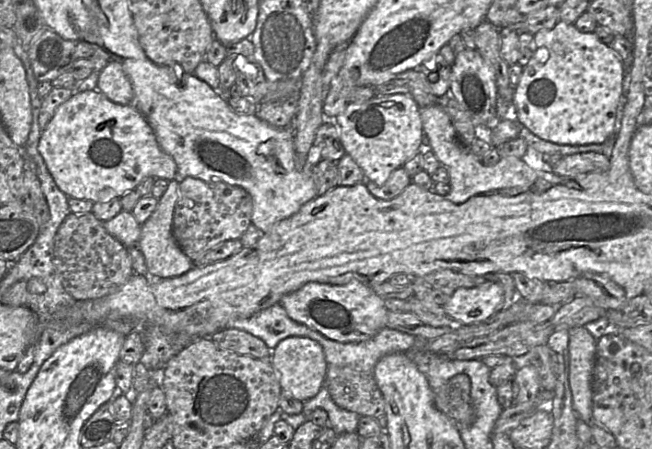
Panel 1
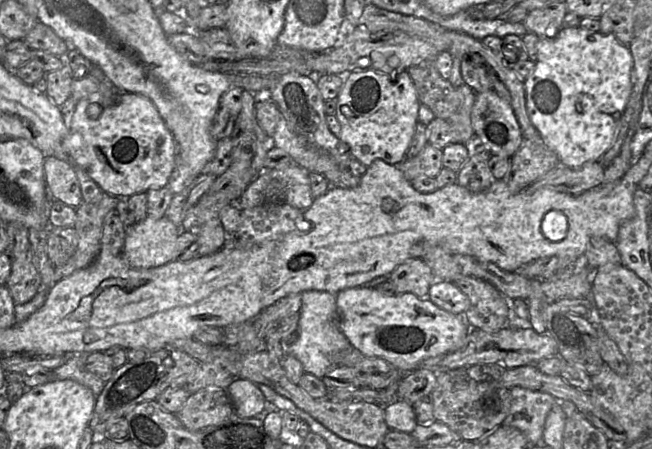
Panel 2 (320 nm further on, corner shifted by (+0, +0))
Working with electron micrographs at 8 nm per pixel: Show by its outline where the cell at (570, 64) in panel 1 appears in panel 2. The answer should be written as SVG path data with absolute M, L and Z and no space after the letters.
M562 27L554 37L539 38L535 69L524 81L526 107L533 126L558 156L560 163L569 168L581 168L600 160L611 147L632 91L632 68L633 56L629 45L621 43L613 33Z

